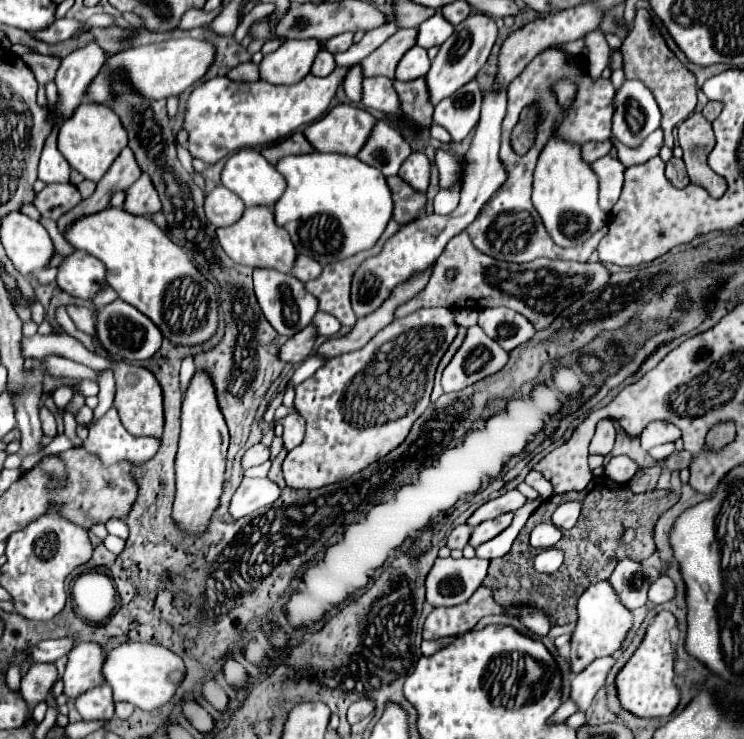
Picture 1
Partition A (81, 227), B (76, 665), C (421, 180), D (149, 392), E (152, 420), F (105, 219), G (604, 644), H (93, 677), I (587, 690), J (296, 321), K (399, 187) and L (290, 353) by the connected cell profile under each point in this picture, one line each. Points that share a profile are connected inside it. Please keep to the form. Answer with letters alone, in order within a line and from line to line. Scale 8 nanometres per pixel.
A F
B H
C
D E
G
I
J
K
L

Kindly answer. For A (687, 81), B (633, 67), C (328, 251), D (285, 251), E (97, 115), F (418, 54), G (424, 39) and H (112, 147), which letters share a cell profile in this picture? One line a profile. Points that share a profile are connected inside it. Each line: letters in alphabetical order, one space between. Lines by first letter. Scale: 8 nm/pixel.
A B
C
D
E H
F
G

